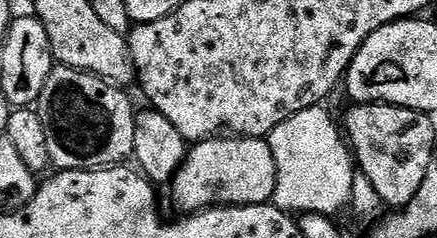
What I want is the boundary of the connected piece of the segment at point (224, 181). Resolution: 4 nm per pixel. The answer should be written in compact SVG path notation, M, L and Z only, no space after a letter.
M257 136L212 138L198 141L188 151L169 191L175 195L180 213L194 214L212 206L265 204L275 195L277 166L266 139Z

